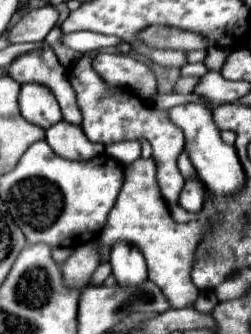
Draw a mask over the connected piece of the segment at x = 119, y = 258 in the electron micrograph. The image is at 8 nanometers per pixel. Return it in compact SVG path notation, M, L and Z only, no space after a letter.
M128 244L114 246L110 264L112 264L112 274L114 274L116 282L124 288L136 288L138 284L148 280L146 262L142 258L142 254Z

